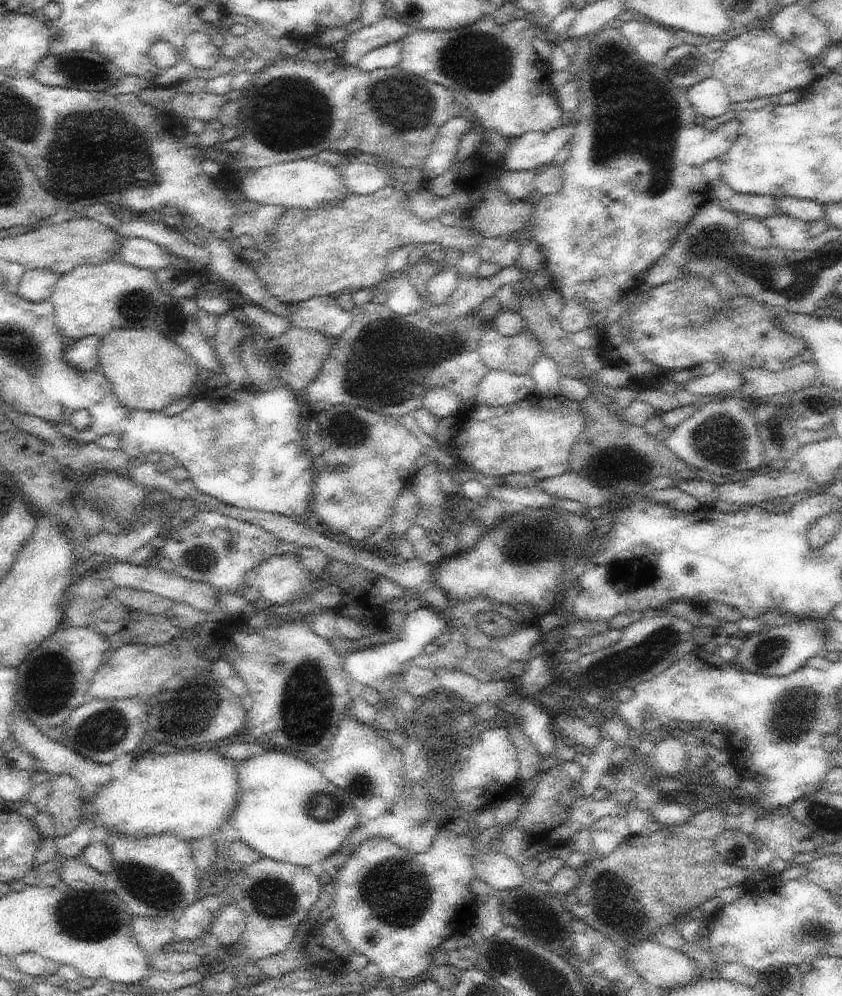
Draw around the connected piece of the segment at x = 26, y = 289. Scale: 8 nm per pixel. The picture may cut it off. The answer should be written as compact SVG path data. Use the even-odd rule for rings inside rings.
M27 269L21 278L18 294L34 303L49 300L58 280L60 275L56 271Z

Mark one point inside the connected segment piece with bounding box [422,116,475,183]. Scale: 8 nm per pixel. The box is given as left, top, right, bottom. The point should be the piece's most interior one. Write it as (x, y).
(445, 148)

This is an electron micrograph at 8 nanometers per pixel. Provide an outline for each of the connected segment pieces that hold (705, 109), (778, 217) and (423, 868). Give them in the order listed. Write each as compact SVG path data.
M713 76L689 88L687 96L700 119L722 116L730 108L728 91L722 82Z
M780 213L769 216L764 221L772 232L776 245L784 250L803 250L811 239L811 223L804 220Z
M440 827L432 846L423 853L413 853L398 846L388 838L370 838L363 842L338 870L332 906L332 920L340 928L346 942L374 962L381 970L382 977L424 978L430 974L432 954L440 950L440 944L455 933L464 933L473 926L475 907L478 901L470 889L472 880L477 878L473 858L477 844L472 832L456 834L446 827Z

